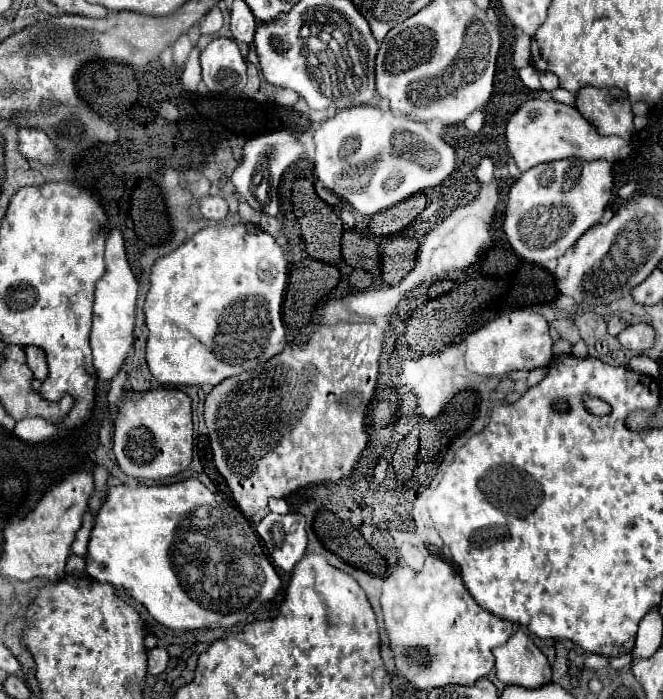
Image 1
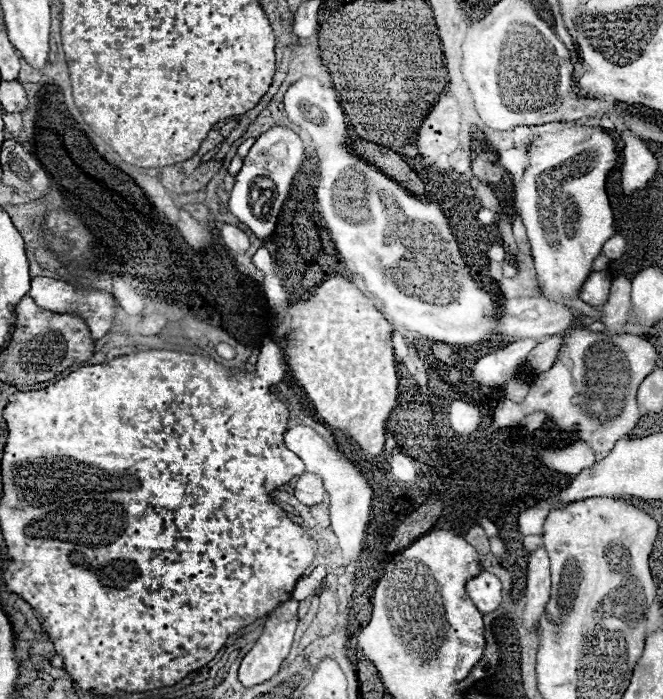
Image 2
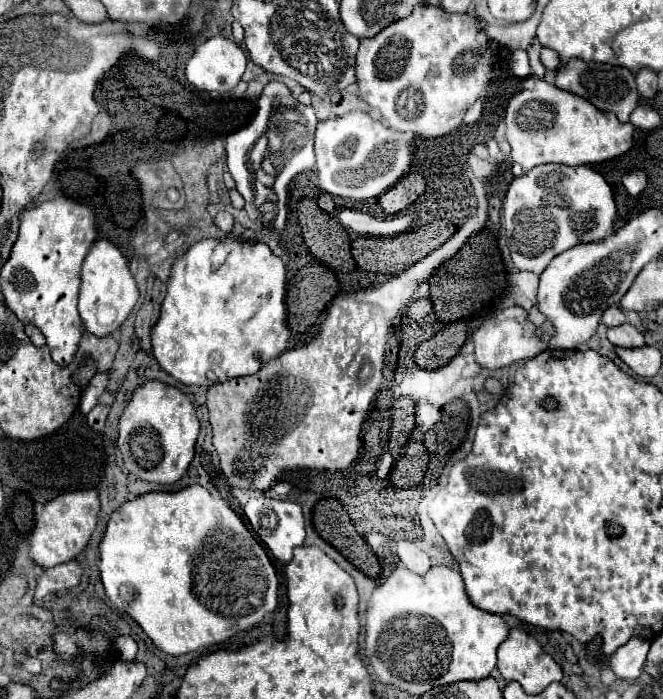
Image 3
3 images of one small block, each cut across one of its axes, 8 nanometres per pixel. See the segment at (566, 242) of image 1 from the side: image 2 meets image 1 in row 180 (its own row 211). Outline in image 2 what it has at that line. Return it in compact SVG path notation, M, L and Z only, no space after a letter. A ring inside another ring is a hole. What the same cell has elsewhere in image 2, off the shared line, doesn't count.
M572 126L558 132L540 134L530 142L528 148L530 166L514 184L514 208L522 218L528 240L532 246L534 266L538 272L538 282L542 286L542 296L560 302L560 296L578 296L580 286L590 276L590 266L594 258L600 254L604 242L614 236L614 214L610 208L610 200L606 194L606 178L618 162L616 142L612 136L600 126Z

